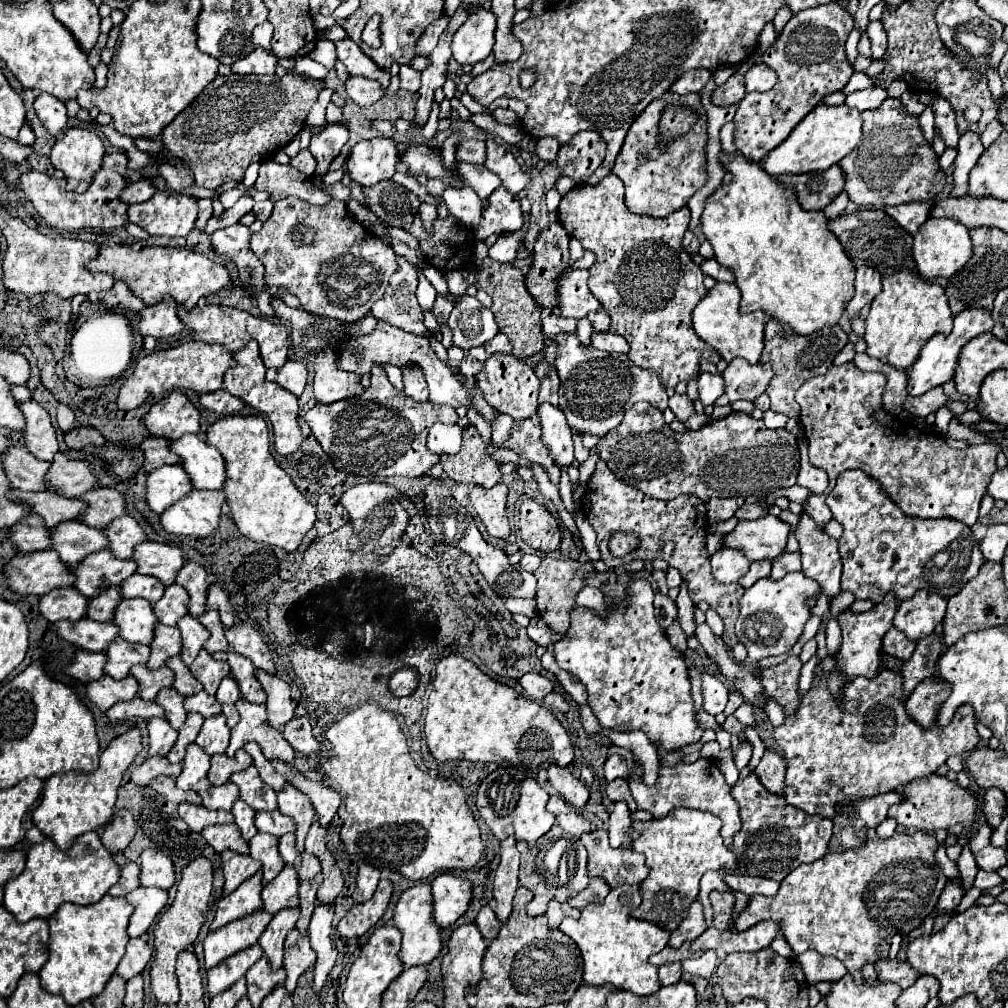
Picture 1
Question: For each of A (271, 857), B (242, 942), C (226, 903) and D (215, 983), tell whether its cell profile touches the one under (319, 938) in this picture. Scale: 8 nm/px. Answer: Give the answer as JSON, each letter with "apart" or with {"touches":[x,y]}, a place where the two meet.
{"A":"apart","B":"apart","C":"apart","D":"apart"}

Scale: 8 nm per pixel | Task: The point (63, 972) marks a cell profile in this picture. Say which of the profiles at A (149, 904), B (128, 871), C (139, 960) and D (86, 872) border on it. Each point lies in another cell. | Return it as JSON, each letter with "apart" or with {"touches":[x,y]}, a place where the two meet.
{"A":{"touches":[130,916]},"B":{"touches":[114,896]},"C":{"touches":[122,956]},"D":{"touches":[76,904]}}

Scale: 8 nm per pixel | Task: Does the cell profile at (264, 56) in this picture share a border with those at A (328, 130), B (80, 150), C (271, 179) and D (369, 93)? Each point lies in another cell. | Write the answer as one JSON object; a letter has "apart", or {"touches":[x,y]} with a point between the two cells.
{"A":"apart","B":"apart","C":"apart","D":"apart"}

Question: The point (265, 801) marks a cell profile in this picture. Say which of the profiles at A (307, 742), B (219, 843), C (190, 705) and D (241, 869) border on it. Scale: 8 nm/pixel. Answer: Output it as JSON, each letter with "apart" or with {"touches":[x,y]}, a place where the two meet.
{"A":"apart","B":"apart","C":"apart","D":"apart"}

